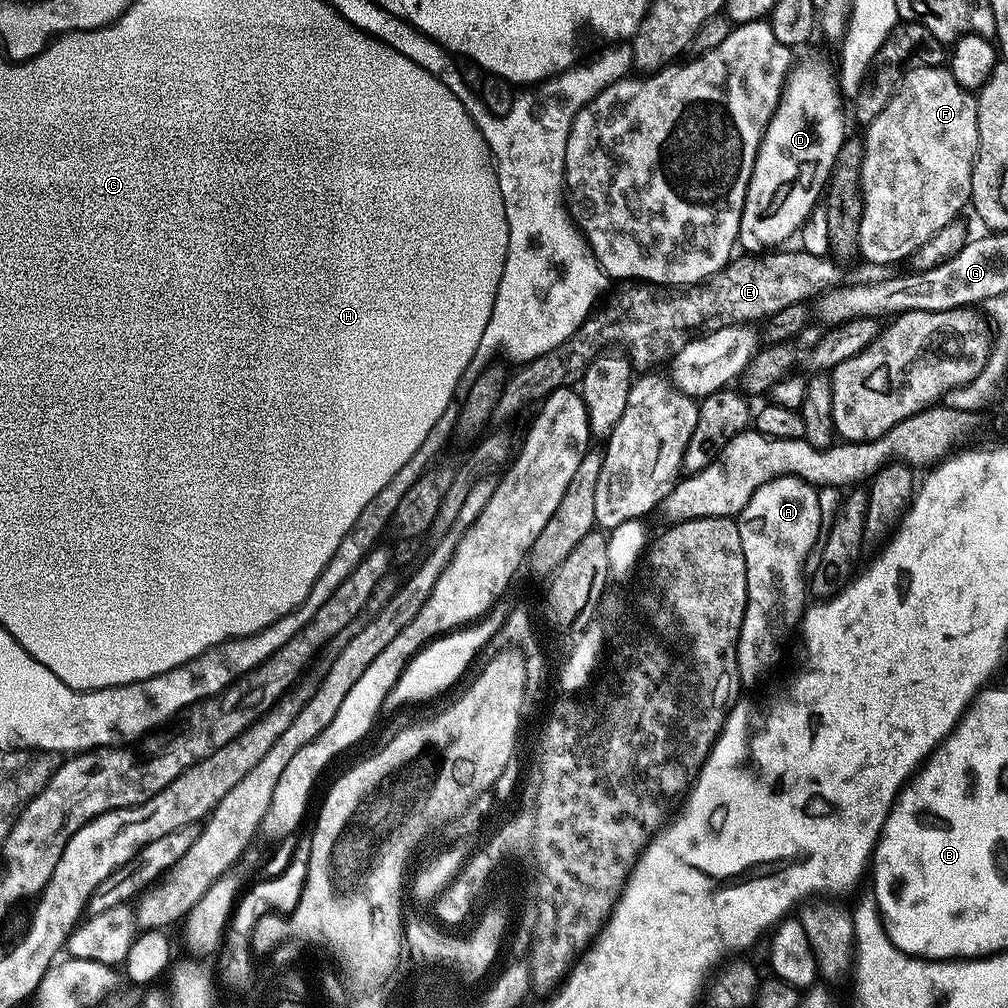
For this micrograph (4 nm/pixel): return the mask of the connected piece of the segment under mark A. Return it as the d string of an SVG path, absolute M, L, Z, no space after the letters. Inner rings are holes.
M797 476L774 478L746 502L736 520L746 558L746 610L736 647L741 685L760 680L780 656L780 640L799 625L806 607L808 555L821 539L818 491ZM805 572L805 576L804 576Z

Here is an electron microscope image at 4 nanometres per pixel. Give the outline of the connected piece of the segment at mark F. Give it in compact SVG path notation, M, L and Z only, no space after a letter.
M913 66L904 74L900 87L878 118L862 132L862 194L864 209L858 230L859 255L872 264L896 264L915 257L916 252L951 220L957 219L972 199L972 167L978 154L978 110L975 95L958 86L947 67Z

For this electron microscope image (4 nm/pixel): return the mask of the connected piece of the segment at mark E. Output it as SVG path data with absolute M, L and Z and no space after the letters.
M788 250L733 259L703 284L689 287L688 296L683 296L680 290L673 291L676 292L673 296L667 296L664 293L667 291L652 286L621 287L624 289L617 296L609 295L608 305L589 316L569 340L562 342L562 346L546 350L546 354L519 365L516 372L509 375L492 411L491 423L504 424L523 410L524 403L543 401L554 390L580 382L588 364L601 350L609 347L607 344L632 344L632 368L652 370L655 364L667 365L696 337L731 324L763 321L788 306L811 301L811 296L819 298L845 283L844 272L836 265L839 263L835 259L827 255L815 256L803 250L784 251Z

